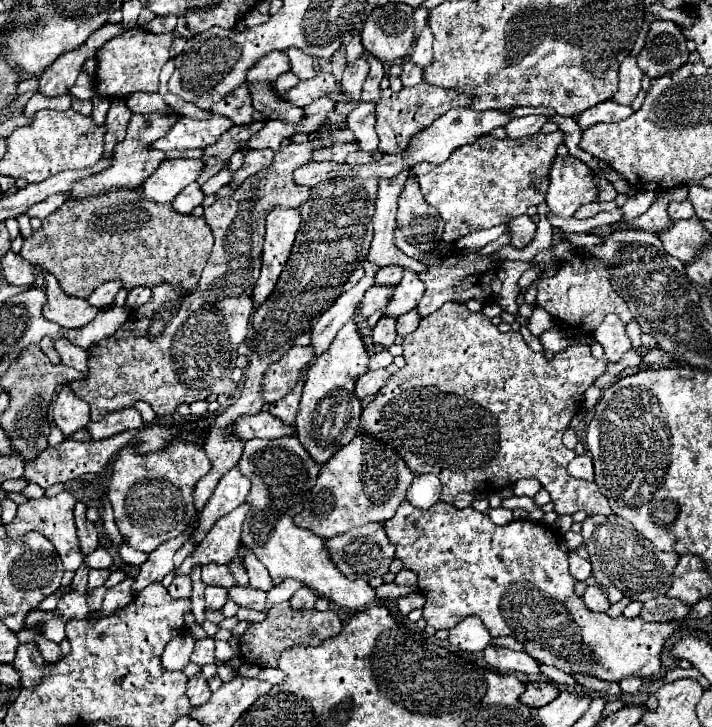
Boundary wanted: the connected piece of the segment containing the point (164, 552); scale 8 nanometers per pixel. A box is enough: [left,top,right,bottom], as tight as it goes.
[132,530,190,594]

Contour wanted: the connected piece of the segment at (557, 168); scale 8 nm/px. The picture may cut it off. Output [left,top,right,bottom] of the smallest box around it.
[546,156,596,218]

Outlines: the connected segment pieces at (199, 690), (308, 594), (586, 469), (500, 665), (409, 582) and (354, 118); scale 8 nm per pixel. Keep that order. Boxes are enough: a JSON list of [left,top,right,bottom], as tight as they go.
[[186,674,212,708],[290,586,316,608],[568,454,594,482],[484,644,544,678],[394,570,416,586],[348,102,378,152]]

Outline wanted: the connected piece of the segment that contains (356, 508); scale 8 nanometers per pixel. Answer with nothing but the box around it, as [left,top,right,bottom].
[294,434,414,540]

